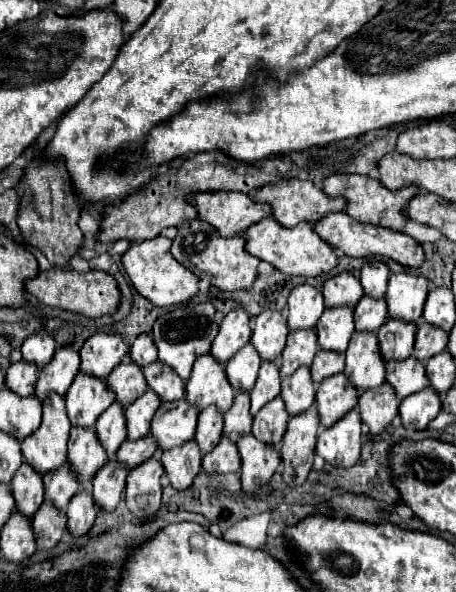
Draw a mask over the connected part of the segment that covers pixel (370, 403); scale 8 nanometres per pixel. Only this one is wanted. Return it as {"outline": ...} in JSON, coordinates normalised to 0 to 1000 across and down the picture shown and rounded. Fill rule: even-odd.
{"outline":[[[853,649],[822,655],[822,662],[796,662],[787,669],[783,696],[809,736],[831,736],[871,703],[875,676]]]}

